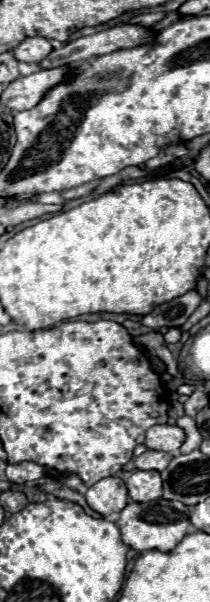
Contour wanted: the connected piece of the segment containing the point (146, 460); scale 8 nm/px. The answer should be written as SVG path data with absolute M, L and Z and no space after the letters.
M148 449L146 453L142 453L140 457L134 459L134 465L136 465L136 469L140 469L140 471L164 471L164 469L168 467L170 459L172 459L170 453L150 451L150 449Z

